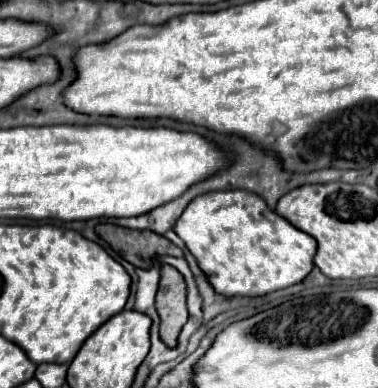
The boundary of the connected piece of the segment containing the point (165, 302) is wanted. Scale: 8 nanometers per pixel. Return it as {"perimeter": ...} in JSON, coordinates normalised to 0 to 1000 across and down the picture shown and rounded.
{"perimeter":[[[426,686],[426,742],[415,753],[415,804],[426,814],[426,876],[468,897],[468,866],[495,830],[495,737],[474,696]]]}

